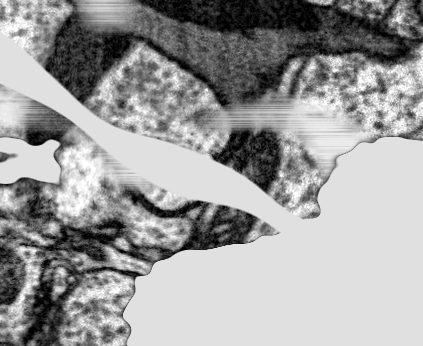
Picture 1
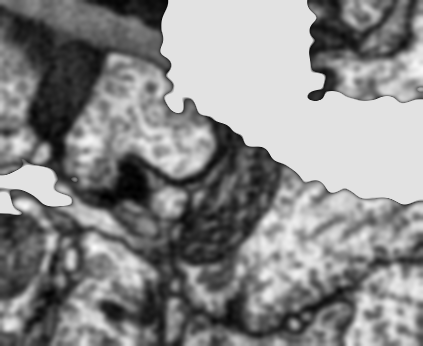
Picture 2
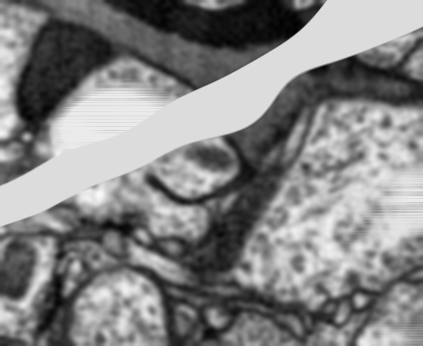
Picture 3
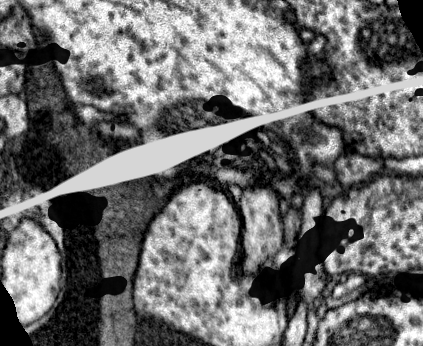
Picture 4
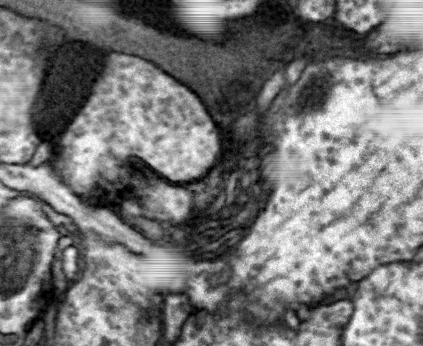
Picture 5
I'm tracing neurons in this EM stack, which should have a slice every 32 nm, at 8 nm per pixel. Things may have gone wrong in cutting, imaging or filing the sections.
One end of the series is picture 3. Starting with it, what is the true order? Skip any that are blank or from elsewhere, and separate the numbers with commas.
3, 1, 4, 5, 2

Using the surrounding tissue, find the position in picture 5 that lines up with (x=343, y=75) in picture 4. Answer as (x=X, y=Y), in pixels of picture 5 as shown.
(x=255, y=330)

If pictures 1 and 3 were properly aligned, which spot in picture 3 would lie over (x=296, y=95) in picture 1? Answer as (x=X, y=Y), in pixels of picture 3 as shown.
(x=305, y=141)

